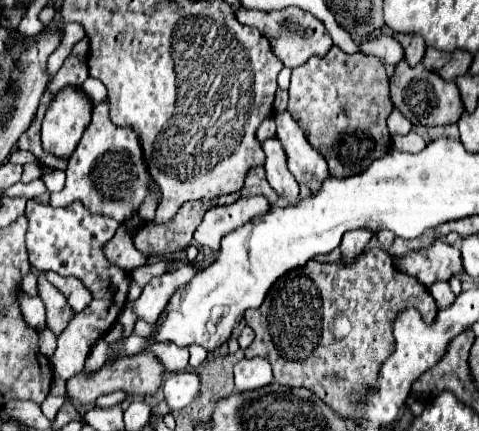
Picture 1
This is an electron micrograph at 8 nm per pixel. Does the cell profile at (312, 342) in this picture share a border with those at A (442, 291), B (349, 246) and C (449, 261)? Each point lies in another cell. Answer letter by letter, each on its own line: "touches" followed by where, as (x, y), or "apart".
A: touches (433, 298)
B: touches (351, 262)
C: touches (411, 276)

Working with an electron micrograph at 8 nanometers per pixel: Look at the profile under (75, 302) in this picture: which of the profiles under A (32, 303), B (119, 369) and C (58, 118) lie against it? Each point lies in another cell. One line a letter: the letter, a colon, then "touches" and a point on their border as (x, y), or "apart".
A: apart
B: apart
C: apart

